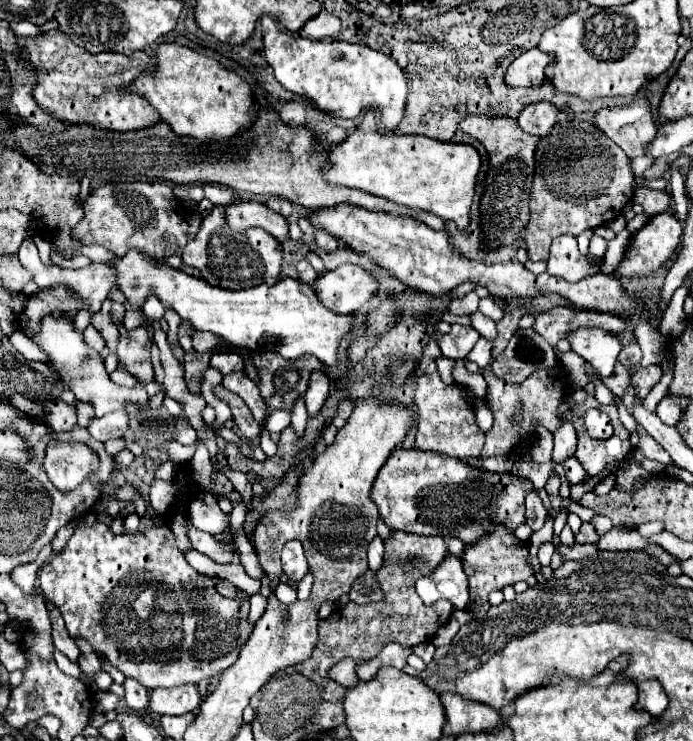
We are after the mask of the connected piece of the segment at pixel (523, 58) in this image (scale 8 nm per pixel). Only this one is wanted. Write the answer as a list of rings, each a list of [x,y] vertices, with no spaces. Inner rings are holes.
[[[532,48],[520,54],[506,70],[506,84],[508,86],[540,86],[544,82],[544,68],[552,62],[552,54],[544,54],[538,48]]]

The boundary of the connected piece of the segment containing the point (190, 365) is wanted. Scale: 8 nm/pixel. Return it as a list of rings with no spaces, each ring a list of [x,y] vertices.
[[[184,351],[184,368],[186,368],[186,382],[188,382],[188,388],[190,392],[194,394],[200,394],[200,378],[202,378],[202,372],[208,367],[208,362],[213,355],[212,351],[206,351],[204,353]]]

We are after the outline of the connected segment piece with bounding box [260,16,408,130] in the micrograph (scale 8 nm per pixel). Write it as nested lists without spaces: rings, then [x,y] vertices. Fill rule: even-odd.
[[[262,16],[264,52],[274,68],[276,80],[290,92],[304,96],[316,108],[338,118],[356,118],[364,110],[380,110],[386,116],[386,128],[392,130],[406,114],[408,74],[398,62],[366,44],[350,44],[338,40],[310,40],[280,32],[272,16]]]

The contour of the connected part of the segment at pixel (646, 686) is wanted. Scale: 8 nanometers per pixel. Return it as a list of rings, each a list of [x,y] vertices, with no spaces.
[[[650,678],[638,684],[638,704],[636,706],[638,710],[646,710],[652,716],[660,716],[666,710],[668,698],[656,678]]]

